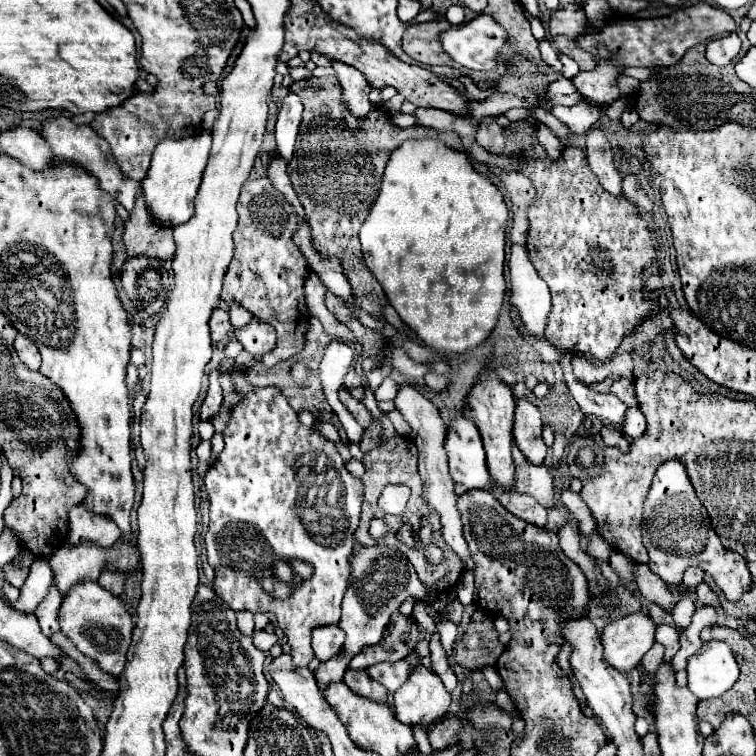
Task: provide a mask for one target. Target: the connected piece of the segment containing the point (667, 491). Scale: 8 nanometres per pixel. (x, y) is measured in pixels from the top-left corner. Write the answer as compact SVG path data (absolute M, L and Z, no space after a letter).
M669 459L661 463L653 477L643 511L643 543L649 551L649 569L669 585L679 585L687 567L699 567L715 579L717 587L729 601L739 601L739 597L743 597L755 583L749 573L749 563L739 553L727 551L721 545L711 527L707 509L697 499L693 483L685 473L683 461Z

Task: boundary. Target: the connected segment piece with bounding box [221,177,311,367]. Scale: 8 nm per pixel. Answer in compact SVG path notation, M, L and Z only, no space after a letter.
M267 177L243 185L237 213L239 223L233 233L235 257L227 269L221 297L233 297L253 313L253 317L273 325L277 345L273 353L267 353L261 359L265 367L273 367L275 363L301 353L305 347L309 329L309 325L305 325L305 281L311 271L293 241L293 233L299 229L297 213Z

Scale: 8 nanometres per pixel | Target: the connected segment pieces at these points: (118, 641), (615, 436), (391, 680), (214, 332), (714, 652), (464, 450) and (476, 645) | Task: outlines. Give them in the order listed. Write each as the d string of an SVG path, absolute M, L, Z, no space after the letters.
M79 581L63 599L59 609L59 621L61 633L67 635L81 653L97 661L103 671L115 677L121 675L121 669L125 669L125 653L129 649L133 631L133 621L127 611L127 603L121 597L109 593L95 581Z
M603 427L601 429L601 439L603 439L603 443L605 445L611 445L611 447L619 447L621 451L627 451L629 449L629 441L627 441L627 437L619 431L619 429L615 429L615 427Z
M401 659L401 661L395 661L395 663L371 665L365 671L369 673L369 677L373 677L381 685L385 685L389 693L395 693L407 681L407 675L409 675L411 667L413 667L413 663L409 663L407 659Z
M215 309L211 319L209 319L209 327L211 327L211 339L217 343L223 337L227 337L233 331L233 325L229 321L229 313L225 309Z
M707 641L687 661L687 687L697 699L723 695L739 677L739 667L727 643Z
M457 417L447 427L445 453L449 457L449 475L453 481L465 485L467 489L497 487L487 473L479 431L467 417Z
M477 609L463 635L463 645L455 645L453 659L467 669L483 669L495 665L503 649L499 633L493 627L493 617L487 611Z

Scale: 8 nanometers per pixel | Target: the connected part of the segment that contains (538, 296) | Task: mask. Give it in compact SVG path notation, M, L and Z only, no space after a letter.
M523 245L511 247L509 257L511 303L519 309L521 321L529 335L537 341L547 341L545 321L551 309L551 293L547 283L537 275Z

